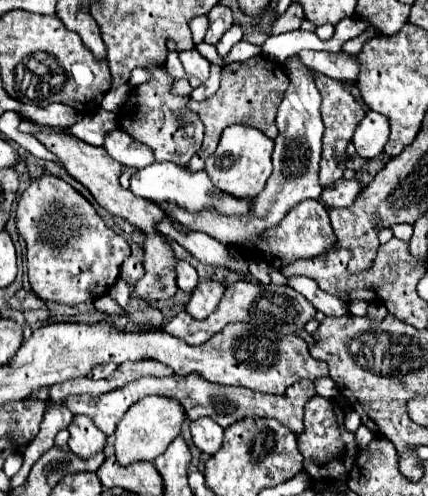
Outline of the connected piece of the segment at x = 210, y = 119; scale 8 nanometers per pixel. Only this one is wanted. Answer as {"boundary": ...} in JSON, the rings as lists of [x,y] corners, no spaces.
{"boundary":[[[256,55],[256,57],[252,57],[248,61],[242,61],[242,63],[224,65],[222,67],[222,83],[220,83],[220,89],[216,91],[214,97],[204,99],[204,101],[188,99],[188,107],[198,113],[200,121],[206,127],[204,143],[202,143],[200,151],[190,159],[188,169],[190,171],[204,169],[204,159],[216,149],[222,131],[232,123],[242,123],[242,125],[256,127],[262,133],[266,133],[270,139],[274,139],[278,135],[278,131],[276,131],[278,129],[276,127],[276,111],[278,111],[278,103],[282,101],[282,95],[284,95],[286,87],[288,87],[286,69],[282,67],[282,63],[278,63],[274,59],[268,59],[266,55]]]}

